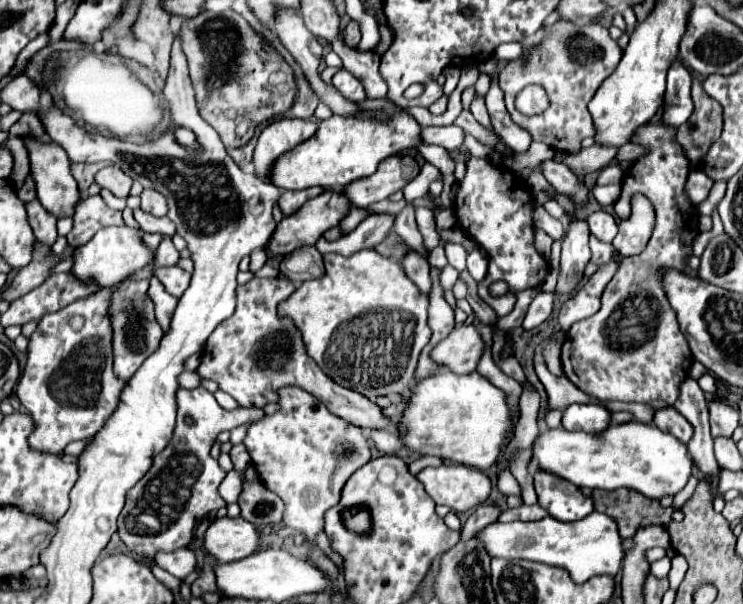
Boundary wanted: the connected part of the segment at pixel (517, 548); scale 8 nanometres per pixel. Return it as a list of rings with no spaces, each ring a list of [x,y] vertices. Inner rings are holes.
[[[592,512],[590,516],[578,522],[560,522],[552,516],[546,516],[536,522],[494,522],[482,528],[474,538],[482,542],[482,546],[492,558],[530,560],[558,566],[568,570],[574,582],[586,582],[588,578],[598,574],[616,576],[624,558],[618,526],[602,512]]]

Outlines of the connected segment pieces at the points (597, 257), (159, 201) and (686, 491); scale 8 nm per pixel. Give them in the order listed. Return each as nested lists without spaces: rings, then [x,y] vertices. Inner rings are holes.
[[[594,236],[590,238],[590,250],[592,250],[592,264],[606,264],[616,254],[616,248],[612,244],[602,244]]]
[[[144,190],[140,194],[142,198],[142,210],[144,212],[150,212],[154,216],[166,216],[166,198],[162,198],[162,194],[158,194],[156,190]]]
[[[691,475],[686,486],[674,496],[673,506],[676,508],[681,508],[684,505],[684,502],[686,502],[686,500],[692,496],[697,484],[698,480],[693,475]]]

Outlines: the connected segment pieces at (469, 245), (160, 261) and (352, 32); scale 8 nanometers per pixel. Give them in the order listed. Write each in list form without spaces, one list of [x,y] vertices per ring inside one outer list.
[[[440,230],[438,232],[442,242],[454,242],[454,244],[462,244],[468,253],[470,253],[475,247],[476,243],[470,240],[470,236],[462,230]]]
[[[164,236],[162,244],[158,246],[156,256],[154,256],[154,270],[156,270],[156,266],[170,266],[170,264],[176,264],[178,260],[180,260],[178,250],[174,248],[172,240],[168,236]]]
[[[350,22],[344,30],[342,30],[342,40],[346,40],[346,46],[350,48],[356,48],[358,42],[360,42],[360,28],[358,28],[358,22]]]

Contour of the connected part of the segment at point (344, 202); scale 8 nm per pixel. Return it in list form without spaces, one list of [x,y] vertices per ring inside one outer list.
[[[324,190],[324,194],[308,200],[296,214],[290,214],[286,218],[282,218],[278,224],[276,224],[276,230],[274,234],[270,236],[270,242],[264,246],[264,250],[268,254],[290,254],[302,246],[310,246],[310,244],[316,244],[316,240],[330,228],[338,226],[340,220],[346,216],[350,208],[350,202],[344,194],[340,194],[340,190]]]

